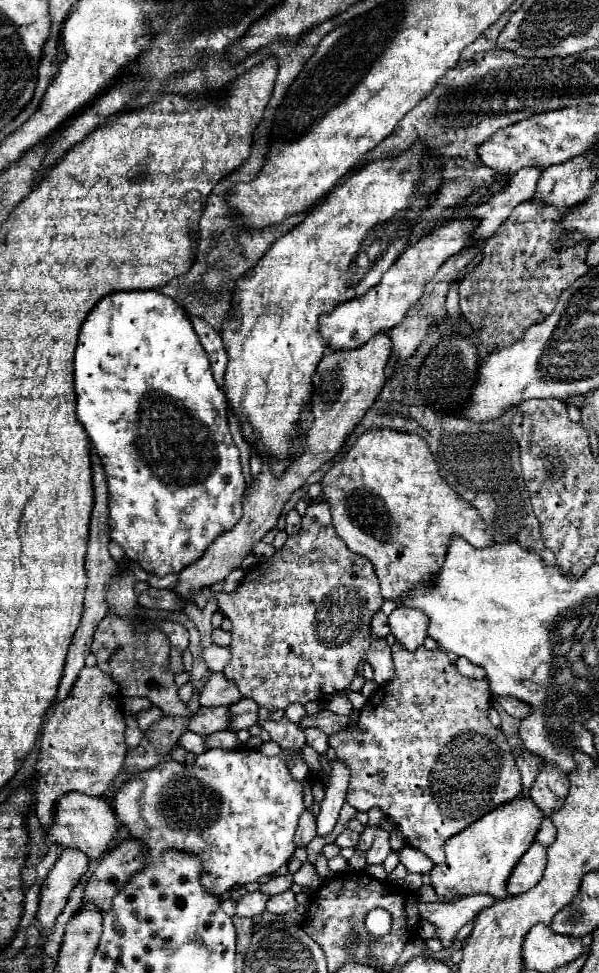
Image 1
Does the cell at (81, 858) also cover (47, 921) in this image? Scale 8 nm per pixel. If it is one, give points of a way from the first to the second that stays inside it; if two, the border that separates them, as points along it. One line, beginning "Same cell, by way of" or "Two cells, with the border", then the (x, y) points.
Same cell, by way of (57, 900)

